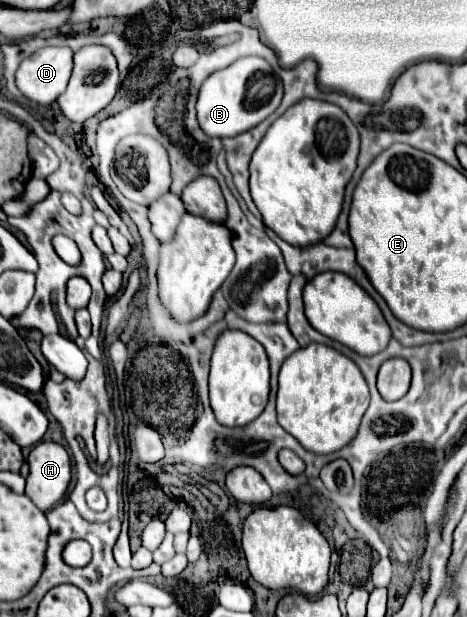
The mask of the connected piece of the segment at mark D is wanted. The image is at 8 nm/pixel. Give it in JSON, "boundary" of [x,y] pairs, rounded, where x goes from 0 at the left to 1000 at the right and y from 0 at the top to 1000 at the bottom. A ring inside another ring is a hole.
{"boundary":[[[101,75],[79,84],[71,84],[62,94],[54,94],[36,113],[36,143],[71,165],[79,169],[109,169],[109,159],[122,162],[126,152],[139,149],[148,123],[156,110],[156,81],[152,78],[126,78],[126,75]]]}

